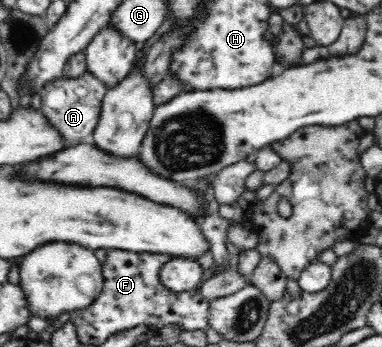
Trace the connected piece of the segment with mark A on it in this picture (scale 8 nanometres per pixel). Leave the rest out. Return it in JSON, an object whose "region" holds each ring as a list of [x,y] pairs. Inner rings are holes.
{"region":[[[88,72],[76,79],[60,78],[47,84],[41,91],[41,112],[66,147],[76,146],[77,144],[90,141],[99,121],[100,106],[106,92],[107,89],[104,87],[103,82],[94,79],[94,76]]]}

